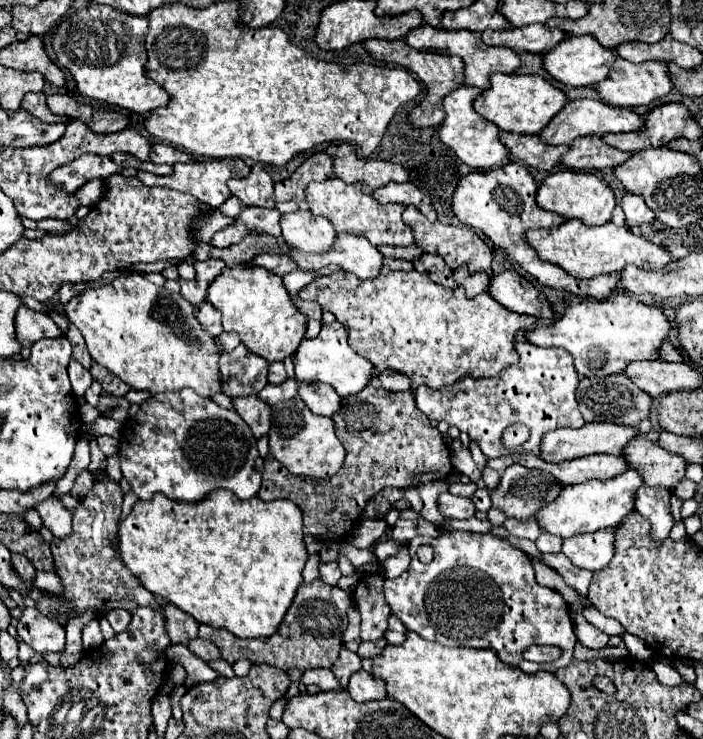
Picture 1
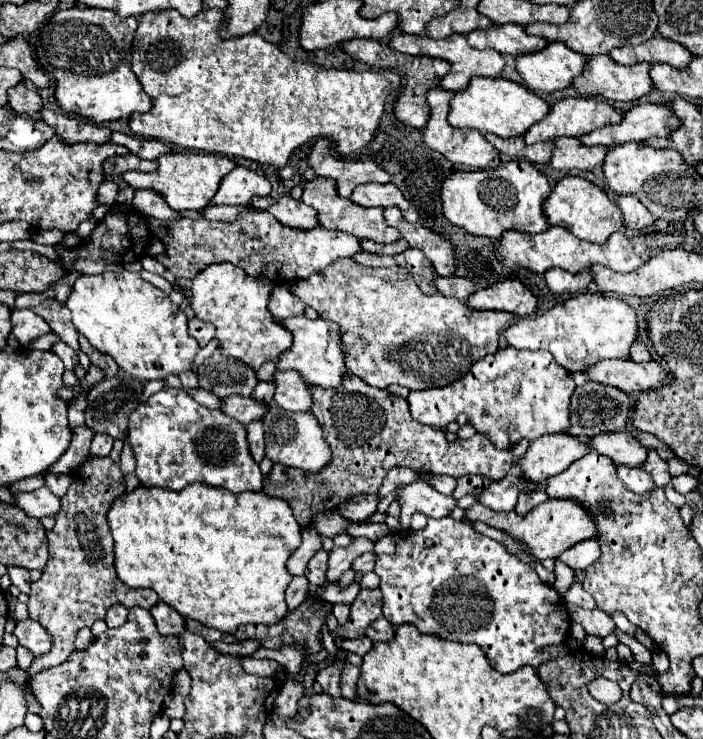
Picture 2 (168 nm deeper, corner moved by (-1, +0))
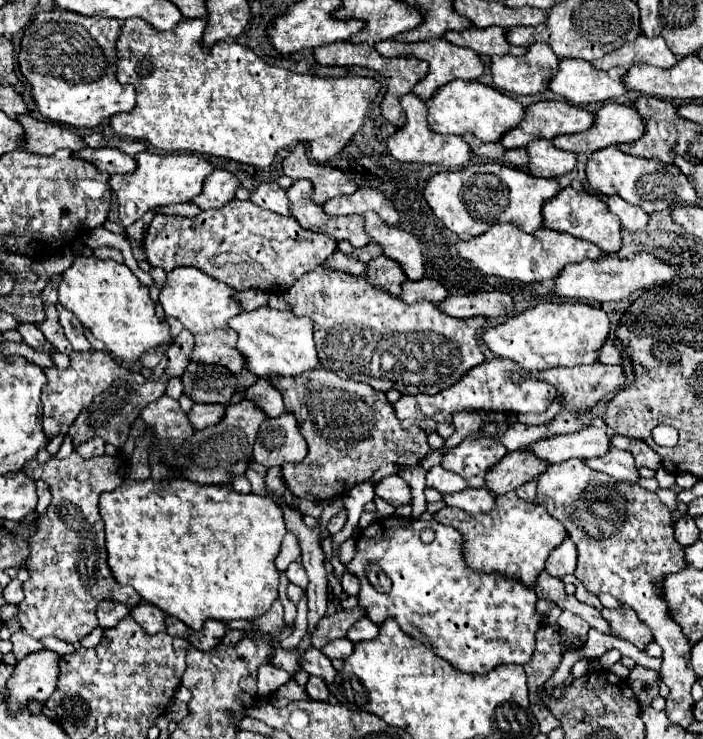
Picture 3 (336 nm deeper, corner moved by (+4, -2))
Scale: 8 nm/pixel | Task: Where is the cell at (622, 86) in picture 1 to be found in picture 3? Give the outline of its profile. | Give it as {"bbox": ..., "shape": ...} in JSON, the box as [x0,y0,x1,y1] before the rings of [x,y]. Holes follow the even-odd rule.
{"bbox":[548,59,628,105],"shape":[[[562,59],[548,89],[572,105],[608,101],[628,93],[624,75],[626,69],[616,67],[614,71],[602,71],[584,59]]]}

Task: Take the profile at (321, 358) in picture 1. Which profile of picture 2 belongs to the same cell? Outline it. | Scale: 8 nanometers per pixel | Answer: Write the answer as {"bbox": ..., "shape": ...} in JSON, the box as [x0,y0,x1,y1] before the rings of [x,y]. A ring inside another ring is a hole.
{"bbox":[277,315,345,387],"shape":[[[305,315],[283,319],[279,321],[285,325],[287,331],[293,335],[293,343],[287,351],[281,353],[281,359],[277,361],[279,371],[297,371],[307,383],[321,385],[321,387],[339,387],[341,379],[345,375],[345,361],[341,355],[341,335],[337,329],[337,323],[325,321],[325,319],[307,319]]]}

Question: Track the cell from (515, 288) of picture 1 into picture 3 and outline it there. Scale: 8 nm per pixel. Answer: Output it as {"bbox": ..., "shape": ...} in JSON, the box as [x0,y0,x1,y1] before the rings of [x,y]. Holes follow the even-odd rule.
{"bbox":[438,291,514,319],"shape":[[[482,291],[482,293],[472,293],[472,295],[450,295],[446,297],[438,307],[440,311],[468,319],[476,315],[484,315],[488,319],[498,319],[498,317],[508,317],[514,311],[514,297],[502,291]]]}

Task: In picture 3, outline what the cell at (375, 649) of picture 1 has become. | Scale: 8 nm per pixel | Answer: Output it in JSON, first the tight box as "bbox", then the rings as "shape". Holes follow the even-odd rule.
{"bbox":[322,637,354,659],"shape":[[[344,637],[344,639],[336,639],[336,641],[328,643],[322,651],[330,659],[348,659],[354,653],[354,643]]]}

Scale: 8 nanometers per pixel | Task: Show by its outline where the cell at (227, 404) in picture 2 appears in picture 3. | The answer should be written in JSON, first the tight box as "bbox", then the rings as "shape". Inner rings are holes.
{"bbox":[188,403,226,429],"shape":[[[196,403],[188,413],[188,417],[196,429],[204,429],[220,423],[224,417],[224,409],[226,405],[220,403]]]}

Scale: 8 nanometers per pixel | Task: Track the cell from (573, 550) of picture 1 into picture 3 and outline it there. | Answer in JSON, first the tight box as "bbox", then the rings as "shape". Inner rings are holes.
{"bbox":[546,539,578,577],"shape":[[[564,539],[548,557],[546,561],[546,571],[552,577],[562,577],[566,573],[574,573],[576,569],[576,561],[578,561],[578,549],[576,543],[570,539]]]}

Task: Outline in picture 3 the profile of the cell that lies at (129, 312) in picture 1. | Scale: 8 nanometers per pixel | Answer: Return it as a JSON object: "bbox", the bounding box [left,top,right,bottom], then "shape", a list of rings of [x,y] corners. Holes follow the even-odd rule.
{"bbox":[58,257,176,363],"shape":[[[76,257],[72,267],[62,273],[58,295],[60,303],[72,311],[98,341],[106,345],[104,351],[122,363],[138,363],[142,355],[160,347],[168,351],[176,341],[170,333],[170,325],[156,317],[148,287],[142,285],[126,265],[116,261]]]}

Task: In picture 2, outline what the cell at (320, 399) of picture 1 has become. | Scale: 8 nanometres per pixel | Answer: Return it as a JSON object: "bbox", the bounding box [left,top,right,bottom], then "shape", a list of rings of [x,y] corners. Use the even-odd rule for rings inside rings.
{"bbox":[273,371,311,411],"shape":[[[277,371],[273,375],[275,383],[275,403],[285,411],[309,411],[311,409],[311,391],[309,385],[295,371]]]}

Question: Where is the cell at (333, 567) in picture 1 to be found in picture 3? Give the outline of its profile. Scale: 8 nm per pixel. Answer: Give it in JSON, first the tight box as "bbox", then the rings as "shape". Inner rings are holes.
{"bbox":[286,561,308,589],"shape":[[[300,561],[290,563],[290,567],[286,569],[286,575],[288,575],[288,579],[290,579],[292,583],[296,583],[296,585],[300,585],[300,587],[306,589],[306,585],[308,585],[308,575],[306,575],[304,565],[302,565]]]}

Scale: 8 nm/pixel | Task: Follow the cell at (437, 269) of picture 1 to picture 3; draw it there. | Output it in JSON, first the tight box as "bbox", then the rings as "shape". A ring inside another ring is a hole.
{"bbox":[368,257,408,293],"shape":[[[376,257],[368,263],[368,279],[376,285],[380,285],[384,291],[388,293],[402,293],[402,283],[408,279],[402,265],[398,261],[394,261],[392,257]]]}

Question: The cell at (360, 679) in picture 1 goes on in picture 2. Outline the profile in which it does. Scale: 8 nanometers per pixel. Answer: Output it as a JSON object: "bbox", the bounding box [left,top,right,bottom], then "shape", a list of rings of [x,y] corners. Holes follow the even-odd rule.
{"bbox":[341,663,359,699],"shape":[[[345,663],[341,669],[341,695],[345,699],[357,697],[357,679],[359,679],[359,667]]]}

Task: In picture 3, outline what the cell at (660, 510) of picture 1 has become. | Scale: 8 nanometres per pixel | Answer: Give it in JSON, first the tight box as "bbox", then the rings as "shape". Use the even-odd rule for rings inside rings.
{"bbox":[586,449,640,483],"shape":[[[610,449],[608,455],[604,457],[596,457],[596,459],[588,459],[586,461],[592,469],[596,471],[604,471],[606,475],[614,477],[616,481],[620,483],[638,483],[640,481],[640,475],[638,475],[638,469],[634,465],[634,459],[630,457],[628,451],[618,451],[618,449]]]}

